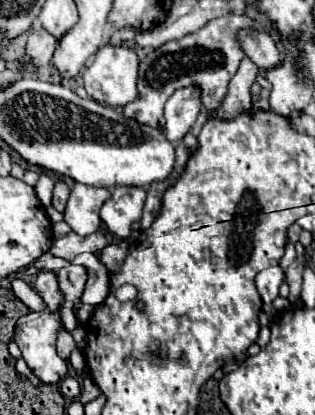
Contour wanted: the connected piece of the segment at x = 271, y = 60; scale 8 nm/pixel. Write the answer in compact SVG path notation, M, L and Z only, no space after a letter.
M251 30L251 32L239 32L239 40L243 40L245 54L263 70L273 70L281 66L281 50L277 48L275 40L269 34Z

